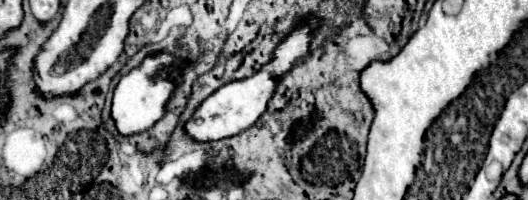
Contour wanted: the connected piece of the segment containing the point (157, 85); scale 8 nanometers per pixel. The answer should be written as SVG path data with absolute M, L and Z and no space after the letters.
M160 53L160 55L144 59L144 63L140 67L132 69L126 77L120 79L120 83L114 91L114 99L112 99L112 117L122 135L142 133L142 131L150 129L164 115L166 101L170 99L172 91L176 89L174 81L168 79L168 73L174 73L180 65L186 65L186 63L176 63L174 55L170 55L170 53Z

